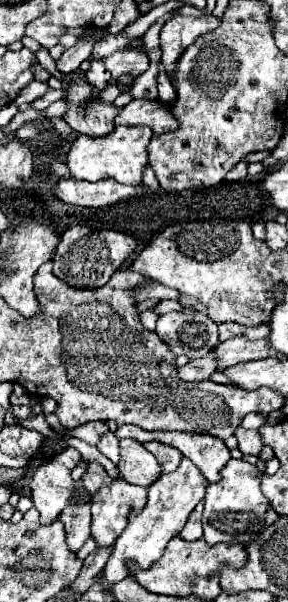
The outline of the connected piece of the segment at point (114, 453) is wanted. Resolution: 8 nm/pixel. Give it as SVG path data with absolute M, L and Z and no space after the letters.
M111 431L105 433L105 435L101 435L101 439L99 439L99 443L97 443L97 449L99 449L107 459L111 459L113 463L119 461L119 439L117 439Z

